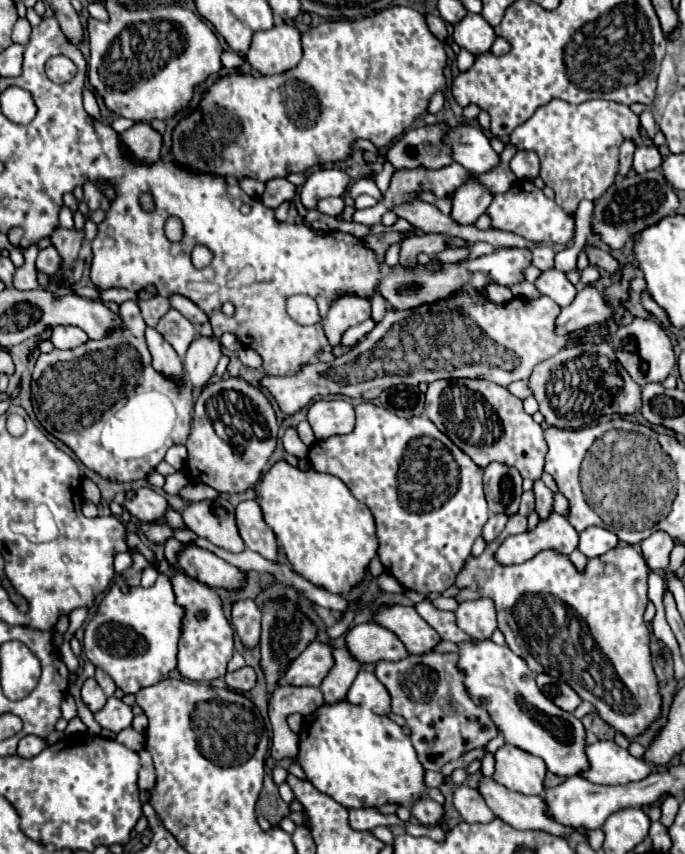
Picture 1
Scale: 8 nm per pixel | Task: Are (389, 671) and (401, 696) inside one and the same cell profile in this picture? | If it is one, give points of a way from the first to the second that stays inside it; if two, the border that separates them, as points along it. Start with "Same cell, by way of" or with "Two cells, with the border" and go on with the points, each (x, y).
Same cell, by way of (393, 681)

